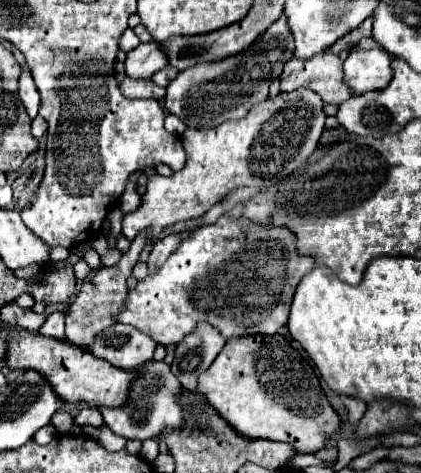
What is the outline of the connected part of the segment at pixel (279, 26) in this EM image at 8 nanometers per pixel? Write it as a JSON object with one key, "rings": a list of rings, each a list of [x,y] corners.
{"rings":[[[281,16],[253,46],[249,46],[241,56],[233,56],[219,64],[199,64],[197,68],[187,68],[167,86],[165,108],[177,114],[189,128],[213,128],[225,120],[237,120],[249,112],[249,108],[267,98],[269,84],[283,72],[285,62],[293,54],[293,36]]]}

